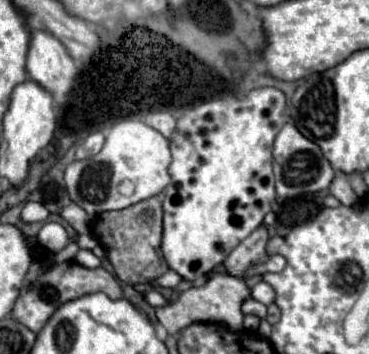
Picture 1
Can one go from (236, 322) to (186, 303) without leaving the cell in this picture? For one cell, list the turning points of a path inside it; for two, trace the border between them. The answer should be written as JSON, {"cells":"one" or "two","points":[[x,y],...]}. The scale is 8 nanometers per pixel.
{"cells":"one","points":[[204,313]]}

